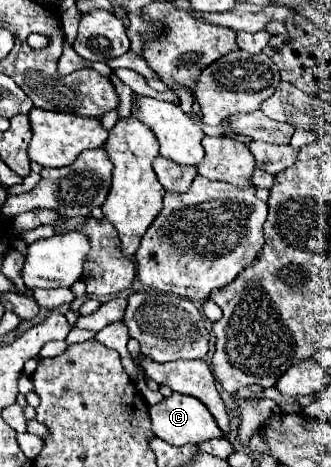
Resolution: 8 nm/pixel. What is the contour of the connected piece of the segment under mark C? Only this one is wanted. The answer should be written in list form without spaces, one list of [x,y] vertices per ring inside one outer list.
[[[172,392],[172,396],[168,396],[162,402],[150,406],[148,416],[150,416],[150,422],[152,422],[152,434],[162,438],[164,442],[168,442],[172,446],[198,444],[198,442],[212,440],[212,438],[222,438],[220,428],[216,426],[216,420],[208,412],[208,408],[192,396],[182,396],[182,394]]]

